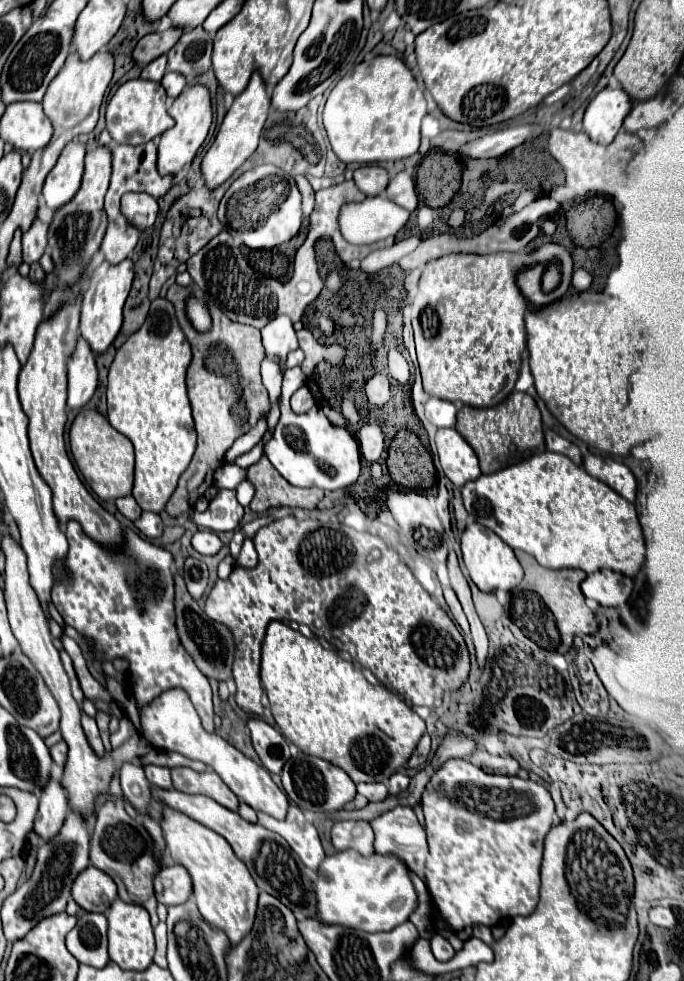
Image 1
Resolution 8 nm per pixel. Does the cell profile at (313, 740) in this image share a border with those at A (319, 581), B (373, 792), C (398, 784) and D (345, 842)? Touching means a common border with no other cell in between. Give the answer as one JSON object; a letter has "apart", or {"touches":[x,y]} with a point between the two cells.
{"A":{"touches":[261,648]},"B":{"touches":[371,781]},"C":{"touches":[392,775]},"D":"apart"}

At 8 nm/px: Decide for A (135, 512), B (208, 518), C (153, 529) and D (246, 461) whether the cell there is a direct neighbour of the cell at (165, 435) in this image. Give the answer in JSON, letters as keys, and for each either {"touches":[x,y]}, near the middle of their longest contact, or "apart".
{"A":{"touches":[137,502]},"B":"apart","C":{"touches":[151,511]},"D":"apart"}

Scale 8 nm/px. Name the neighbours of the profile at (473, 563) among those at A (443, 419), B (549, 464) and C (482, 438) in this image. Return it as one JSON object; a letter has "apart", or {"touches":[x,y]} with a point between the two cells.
{"A":"apart","B":{"touches":[494,533]},"C":"apart"}

